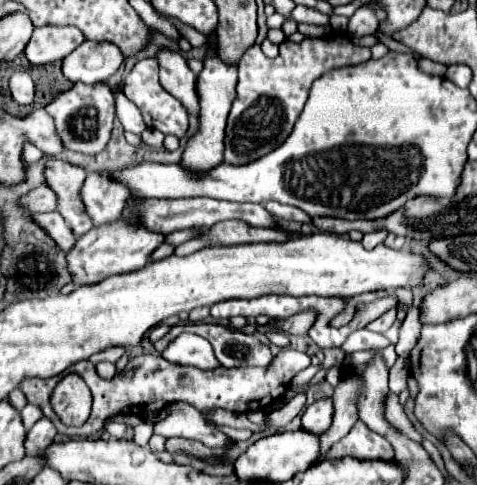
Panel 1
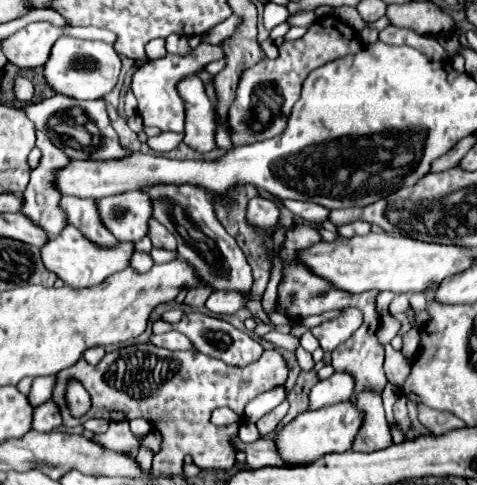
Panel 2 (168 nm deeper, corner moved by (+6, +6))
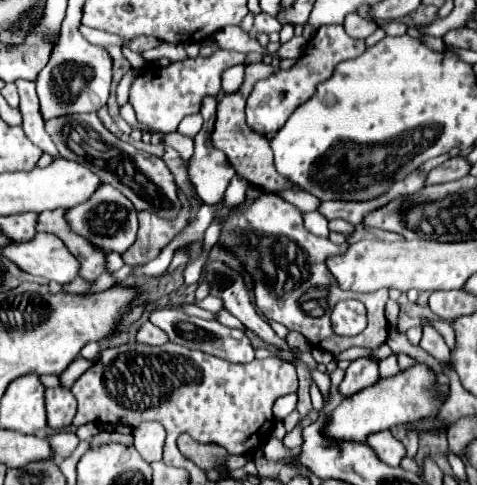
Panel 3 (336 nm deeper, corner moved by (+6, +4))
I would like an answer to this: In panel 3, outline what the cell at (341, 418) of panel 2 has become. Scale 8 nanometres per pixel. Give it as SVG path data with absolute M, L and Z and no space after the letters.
M416 363L414 367L398 373L392 379L384 379L372 387L366 387L364 391L358 391L352 397L346 397L334 411L328 413L328 421L322 429L322 435L328 441L352 441L352 443L364 443L368 435L390 429L398 423L412 423L424 417L434 417L438 411L440 401L434 395L434 383L436 375L422 363Z

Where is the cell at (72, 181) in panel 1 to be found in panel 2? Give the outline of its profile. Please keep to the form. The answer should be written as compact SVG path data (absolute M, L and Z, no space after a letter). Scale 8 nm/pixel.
M36 131L36 147L42 151L42 159L40 159L40 165L32 171L30 183L22 195L24 197L24 209L20 209L20 213L24 217L28 217L32 223L40 225L48 235L58 235L66 227L66 219L64 219L64 211L60 211L60 207L58 207L60 193L52 185L52 177L54 177L52 173L56 171L56 167L64 167L70 159L64 155L64 151L60 151L56 145L52 145L52 141L42 131Z

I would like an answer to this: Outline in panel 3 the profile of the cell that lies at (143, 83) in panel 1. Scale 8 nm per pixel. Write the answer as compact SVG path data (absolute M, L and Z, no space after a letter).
M218 51L210 57L196 57L196 59L184 59L184 61L172 61L166 67L154 65L146 71L142 71L136 81L130 87L130 105L136 111L138 125L148 129L150 135L156 133L170 133L176 131L178 123L200 111L200 99L212 91L216 95L220 91L220 77L222 71L230 65L244 63L246 55L236 51Z

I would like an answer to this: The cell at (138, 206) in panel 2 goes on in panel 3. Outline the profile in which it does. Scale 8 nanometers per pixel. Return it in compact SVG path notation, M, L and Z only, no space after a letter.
M104 185L100 187L100 191L96 191L96 195L92 195L92 199L68 209L68 223L72 223L72 229L78 235L92 239L92 243L96 243L98 247L104 247L106 251L124 253L136 241L138 211L122 191L116 191L114 187Z

